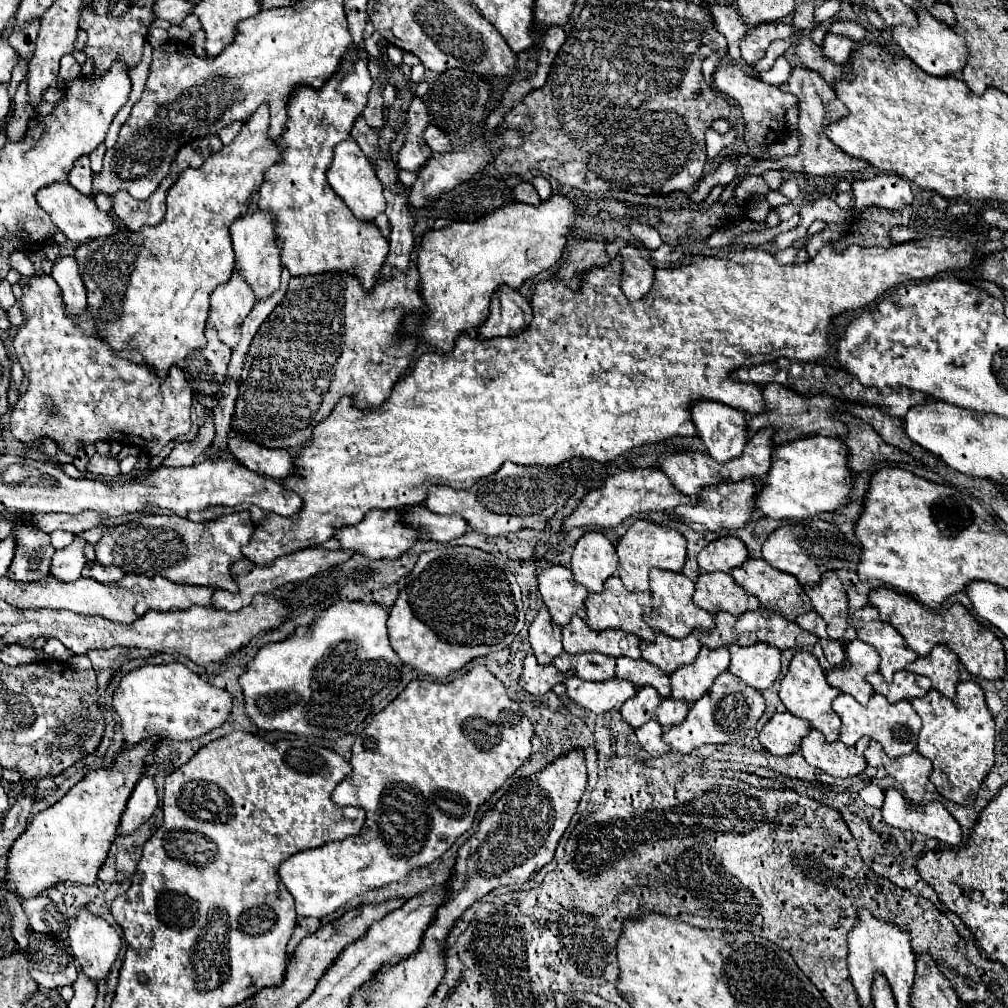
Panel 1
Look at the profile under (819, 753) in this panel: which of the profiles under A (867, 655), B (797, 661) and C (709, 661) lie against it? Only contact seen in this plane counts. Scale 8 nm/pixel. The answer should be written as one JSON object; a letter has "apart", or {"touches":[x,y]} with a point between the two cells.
{"A":"apart","B":{"touches":[824,736]},"C":"apart"}

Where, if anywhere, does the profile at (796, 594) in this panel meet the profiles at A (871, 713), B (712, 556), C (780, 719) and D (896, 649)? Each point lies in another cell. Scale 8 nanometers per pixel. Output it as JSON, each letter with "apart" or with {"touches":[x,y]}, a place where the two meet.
{"A":"apart","B":{"touches":[738,566]},"C":"apart","D":"apart"}

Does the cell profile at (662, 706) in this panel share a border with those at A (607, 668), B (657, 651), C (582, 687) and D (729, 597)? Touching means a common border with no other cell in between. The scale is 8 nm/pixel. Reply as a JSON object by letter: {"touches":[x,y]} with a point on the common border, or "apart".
{"A":"apart","B":"apart","C":{"touches":[629,698]},"D":"apart"}

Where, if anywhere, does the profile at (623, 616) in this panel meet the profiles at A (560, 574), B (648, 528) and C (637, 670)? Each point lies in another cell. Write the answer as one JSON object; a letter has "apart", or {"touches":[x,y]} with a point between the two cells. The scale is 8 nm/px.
{"A":{"touches":[585,605]},"B":{"touches":[625,586]},"C":"apart"}

